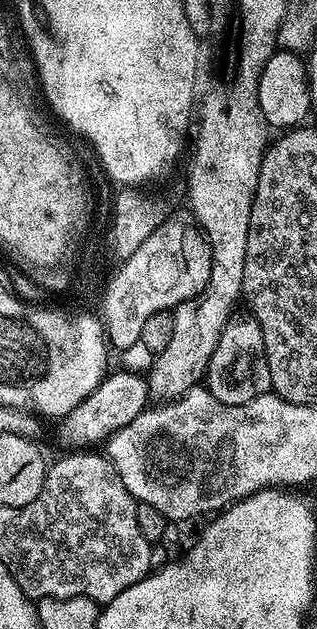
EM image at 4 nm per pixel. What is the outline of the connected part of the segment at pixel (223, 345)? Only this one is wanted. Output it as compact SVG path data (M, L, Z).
M235 311L224 323L216 351L212 351L212 359L206 368L204 385L212 396L225 405L243 405L271 392L264 331L260 331L260 323L253 313Z

